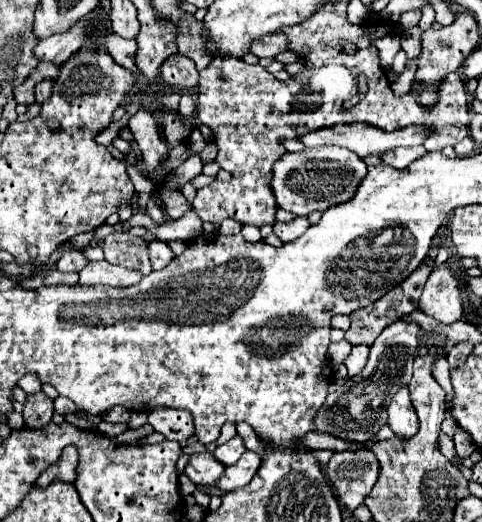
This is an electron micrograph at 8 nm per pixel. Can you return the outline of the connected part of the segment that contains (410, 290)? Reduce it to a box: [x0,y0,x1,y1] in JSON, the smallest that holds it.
[344,263,432,345]

